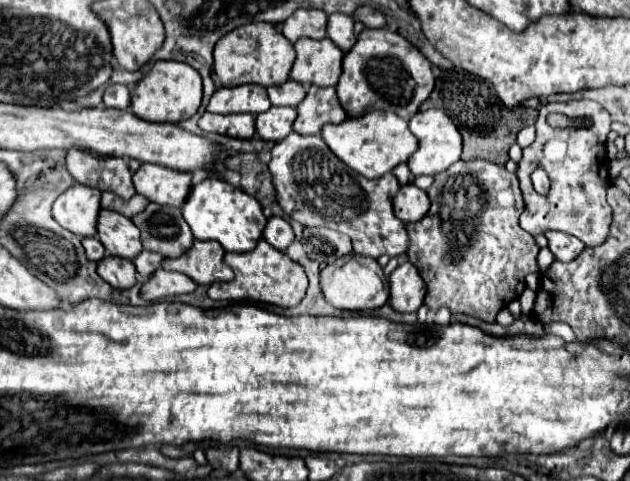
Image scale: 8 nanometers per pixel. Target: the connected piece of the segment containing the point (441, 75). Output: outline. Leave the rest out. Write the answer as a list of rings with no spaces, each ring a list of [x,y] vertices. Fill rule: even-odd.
[[[436,70],[436,88],[434,94],[424,102],[422,108],[444,108],[460,128],[460,134],[464,136],[464,152],[462,160],[472,160],[472,158],[482,158],[496,162],[504,166],[508,158],[508,148],[516,142],[516,134],[536,122],[538,110],[528,110],[528,108],[506,108],[502,100],[488,90],[486,82],[464,72],[464,70]],[[478,122],[478,124],[476,124]]]

